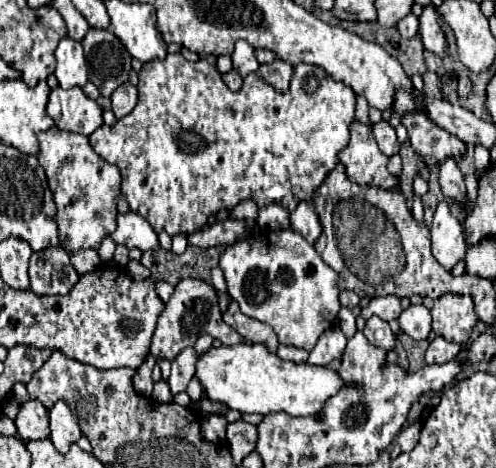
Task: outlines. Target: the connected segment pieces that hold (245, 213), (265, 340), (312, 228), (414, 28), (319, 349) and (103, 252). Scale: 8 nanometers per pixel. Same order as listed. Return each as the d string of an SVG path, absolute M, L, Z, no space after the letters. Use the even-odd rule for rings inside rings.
M243 201L235 209L231 209L231 215L241 221L255 221L257 219L257 205L253 201Z
M231 301L227 313L223 315L223 321L225 321L227 325L231 325L245 341L263 343L263 345L267 345L267 349L269 349L271 353L277 351L277 347L279 347L277 333L275 333L269 325L265 325L265 323L261 323L261 321L257 321L257 319L251 319L251 317L247 317L247 315L243 315L241 309L239 309L239 305L237 305L235 301Z
M309 201L299 203L299 207L289 215L289 221L291 221L291 229L299 231L311 245L321 235L319 215L315 213L315 209L313 209L313 205Z
M407 15L405 19L401 19L401 21L397 23L397 31L401 33L403 39L415 37L415 35L419 33L419 21L417 21L417 17L415 17L415 15Z
M331 327L327 329L321 337L319 337L319 343L315 345L315 349L311 351L309 355L309 363L315 363L315 365L327 365L331 363L333 359L339 359L345 345L347 345L347 337L343 335L343 331L339 327Z
M103 237L103 241L101 241L101 245L99 245L97 253L99 253L101 261L109 261L109 259L113 259L113 253L115 253L115 243L113 243L109 237Z

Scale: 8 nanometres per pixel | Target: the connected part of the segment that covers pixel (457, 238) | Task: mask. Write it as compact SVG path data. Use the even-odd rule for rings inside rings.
M445 201L439 203L429 231L431 231L431 247L433 247L435 261L443 269L451 271L461 259L465 259L467 245L465 245L461 225L451 215L451 209Z

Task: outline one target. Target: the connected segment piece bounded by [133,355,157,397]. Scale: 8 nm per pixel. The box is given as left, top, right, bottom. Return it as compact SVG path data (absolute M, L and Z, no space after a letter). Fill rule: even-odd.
M149 355L147 361L143 363L143 367L137 369L135 377L133 377L133 385L135 385L135 391L141 393L141 395L147 395L151 397L151 391L153 391L153 379L151 379L151 369L155 367L155 357Z

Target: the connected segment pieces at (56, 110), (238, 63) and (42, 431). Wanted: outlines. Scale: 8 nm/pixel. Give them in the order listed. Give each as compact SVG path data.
M55 87L49 95L47 115L55 121L55 127L71 133L91 135L95 127L103 125L101 107L89 99L79 87L61 89Z
M237 41L235 43L235 51L233 51L233 69L241 75L241 77L247 77L249 73L255 73L259 63L253 55L253 47L247 43L247 41Z
M35 399L21 405L21 411L19 411L17 419L15 419L15 425L17 425L19 437L25 443L49 437L49 413Z

